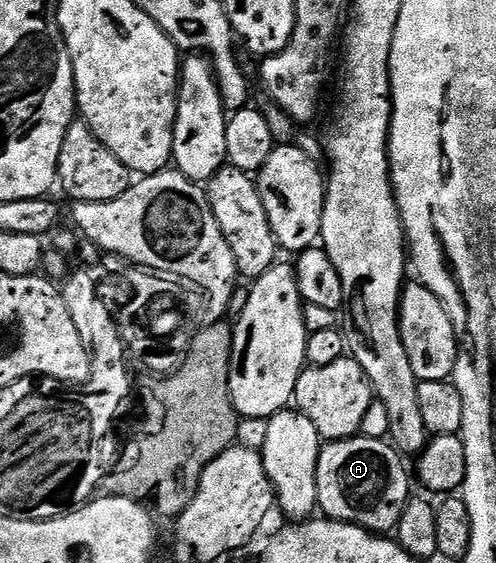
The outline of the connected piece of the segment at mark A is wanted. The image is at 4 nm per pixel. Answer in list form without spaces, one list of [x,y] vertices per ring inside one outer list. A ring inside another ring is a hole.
[[[360,434],[347,438],[346,440],[331,440],[322,443],[321,453],[319,454],[319,464],[317,466],[317,506],[318,509],[330,520],[341,520],[344,524],[358,524],[360,528],[366,528],[368,532],[374,534],[389,534],[394,531],[401,517],[401,511],[405,505],[405,501],[410,499],[409,492],[409,476],[411,480],[411,472],[405,469],[406,461],[400,452],[393,447],[392,443],[385,440],[376,440],[375,438],[367,438]]]

